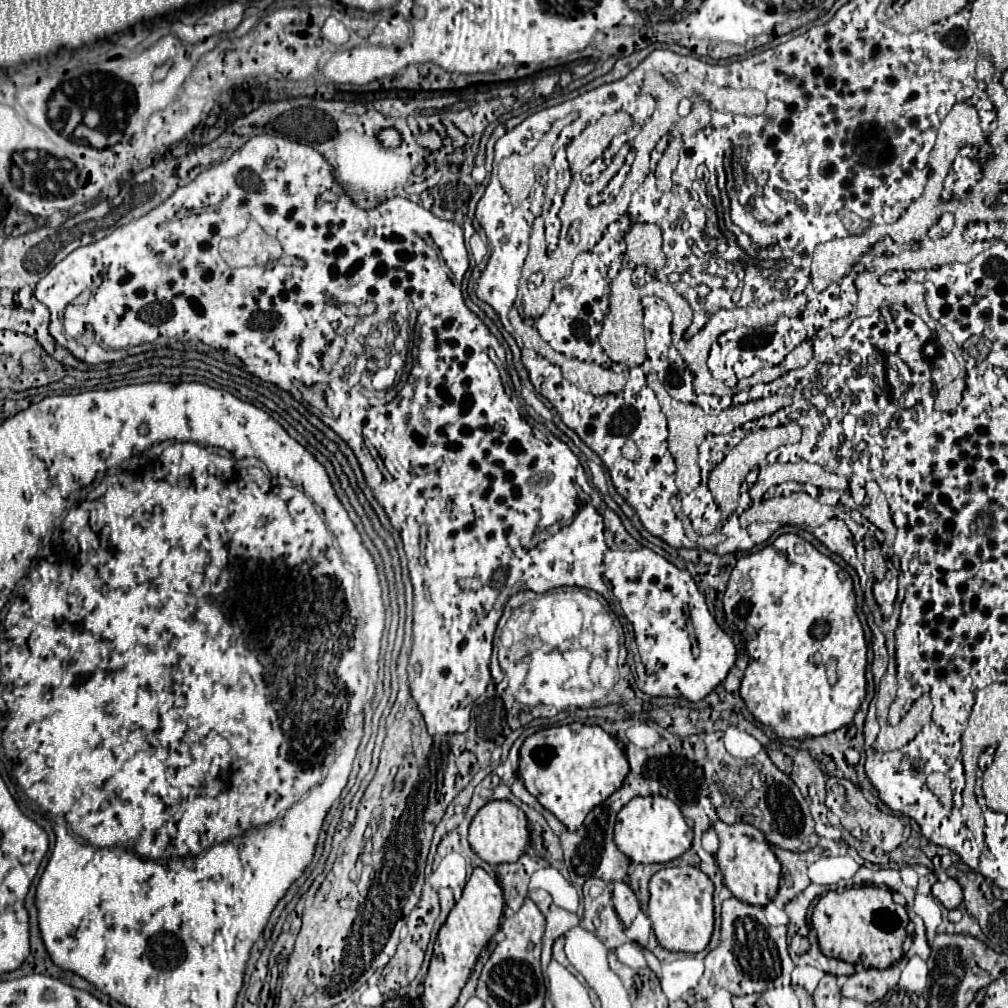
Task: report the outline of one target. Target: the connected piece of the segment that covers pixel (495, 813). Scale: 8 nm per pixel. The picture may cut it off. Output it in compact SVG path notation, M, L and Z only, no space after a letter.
M493 800L487 802L473 818L469 826L469 844L471 848L489 864L511 864L525 852L529 842L529 828L525 812L509 800Z

